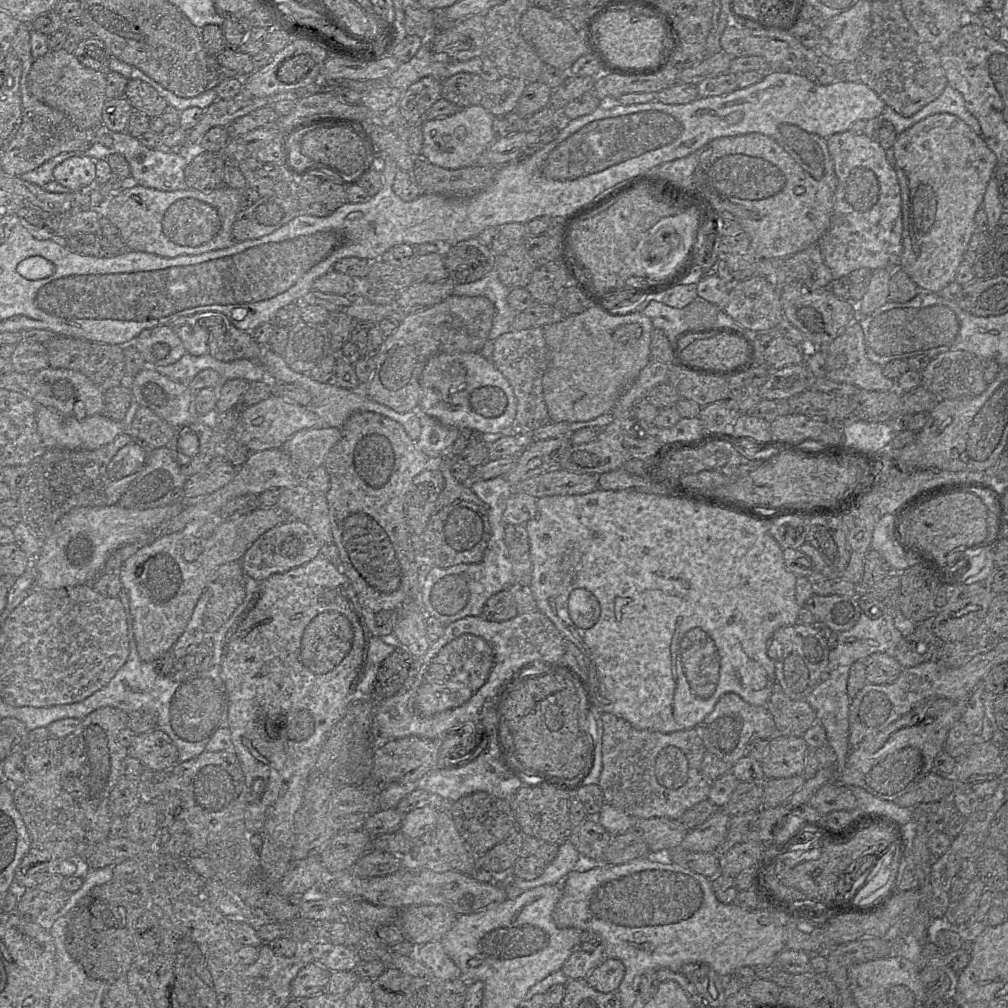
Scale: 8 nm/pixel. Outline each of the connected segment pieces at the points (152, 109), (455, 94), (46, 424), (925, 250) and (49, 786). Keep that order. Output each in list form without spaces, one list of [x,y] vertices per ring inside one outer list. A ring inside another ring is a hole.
[[[141,79],[128,80],[124,97],[133,110],[138,110],[149,118],[161,116],[169,105],[155,88]]]
[[[457,73],[442,82],[441,97],[458,107],[481,105],[487,84],[478,74]]]
[[[38,405],[36,423],[47,449],[95,450],[112,442],[126,428],[123,422],[113,421],[103,414],[77,420],[75,417],[62,416],[43,405]]]
[[[941,113],[926,117],[904,132],[897,135],[893,144],[895,157],[894,169],[900,186],[902,209],[902,254],[900,268],[907,273],[910,279],[917,285],[919,291],[938,293],[945,286],[955,281],[957,270],[964,262],[964,254],[969,241],[975,233],[975,214],[982,208],[983,197],[989,180],[994,177],[994,171],[999,165],[995,153],[987,146],[984,139],[976,134],[964,121],[955,115]]]
[[[102,707],[94,710],[83,718],[79,726],[71,734],[61,739],[63,749],[62,749],[62,759],[58,766],[48,769],[45,772],[33,773],[31,778],[25,783],[12,786],[13,788],[13,800],[17,810],[19,811],[24,824],[27,828],[30,837],[30,848],[35,847],[37,849],[45,850],[51,853],[57,859],[63,860],[81,860],[83,853],[91,846],[100,843],[110,837],[111,823],[114,818],[114,814],[110,808],[110,794],[117,784],[118,780],[121,778],[121,767],[123,760],[128,755],[128,749],[124,748],[119,740],[118,734],[128,725],[128,713],[125,711],[115,708],[115,707]]]

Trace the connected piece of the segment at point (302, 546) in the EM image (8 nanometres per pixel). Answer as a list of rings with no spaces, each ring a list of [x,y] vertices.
[[[291,521],[263,533],[239,562],[245,575],[261,583],[273,574],[287,572],[319,557],[323,544],[307,522]]]

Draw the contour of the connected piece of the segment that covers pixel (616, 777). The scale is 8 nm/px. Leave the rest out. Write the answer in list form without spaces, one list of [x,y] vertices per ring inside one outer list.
[[[609,712],[601,713],[601,719],[603,722],[602,770],[598,785],[603,792],[605,803],[621,810],[625,814],[635,819],[648,819],[654,817],[679,819],[688,809],[708,798],[708,794],[713,781],[708,780],[702,771],[702,760],[706,753],[706,748],[703,740],[697,733],[696,728],[663,733],[646,729],[638,729],[625,719]]]

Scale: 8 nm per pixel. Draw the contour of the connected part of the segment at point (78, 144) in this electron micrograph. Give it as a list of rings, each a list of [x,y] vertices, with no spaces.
[[[21,23],[13,41],[13,51],[22,63],[20,81],[22,123],[2,158],[2,171],[17,177],[35,170],[61,153],[90,149],[96,137],[95,129],[78,128],[64,113],[43,104],[30,92],[28,76],[35,61],[31,53],[31,31],[31,25]]]

